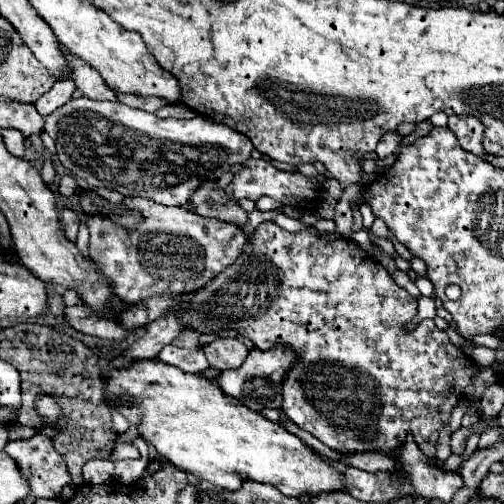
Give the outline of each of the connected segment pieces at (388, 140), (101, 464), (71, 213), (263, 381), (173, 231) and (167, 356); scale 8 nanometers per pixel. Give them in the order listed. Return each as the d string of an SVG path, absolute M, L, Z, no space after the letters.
M389 132L389 134L385 134L385 136L379 140L377 148L375 148L377 158L383 160L383 158L387 158L389 154L393 154L393 150L395 150L395 146L401 142L401 138L403 138L403 136L399 136L397 132Z
M89 460L83 466L83 478L87 484L107 484L115 476L115 466L109 460Z
M63 208L61 210L61 224L63 224L63 230L65 230L65 236L75 242L77 238L77 228L79 228L79 214L73 210L73 208Z
M257 346L249 350L245 362L235 370L221 372L221 390L229 396L235 396L241 404L251 408L253 412L261 412L263 408L279 408L283 402L283 376L295 366L297 352L293 348L269 348L261 352Z
M125 198L125 206L139 210L145 216L145 222L133 232L113 224L111 220L87 220L91 232L89 256L97 264L99 274L111 284L115 296L123 302L133 304L153 296L197 292L233 264L247 244L245 232L235 224L201 218L189 210L169 208L145 198Z
M169 344L169 346L163 348L163 352L157 356L157 360L165 362L165 364L171 364L171 366L177 366L183 372L193 372L193 374L203 372L203 370L209 368L201 348L189 350L189 348L179 348L179 346Z

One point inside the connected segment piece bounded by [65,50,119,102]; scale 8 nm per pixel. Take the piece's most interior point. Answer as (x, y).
(89, 81)

